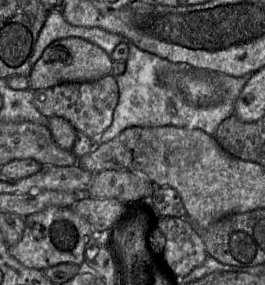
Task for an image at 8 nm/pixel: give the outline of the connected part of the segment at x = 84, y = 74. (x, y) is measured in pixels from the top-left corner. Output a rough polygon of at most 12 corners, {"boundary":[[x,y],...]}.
{"boundary":[[79,37],[50,43],[28,75],[31,90],[95,81],[113,60]]}

